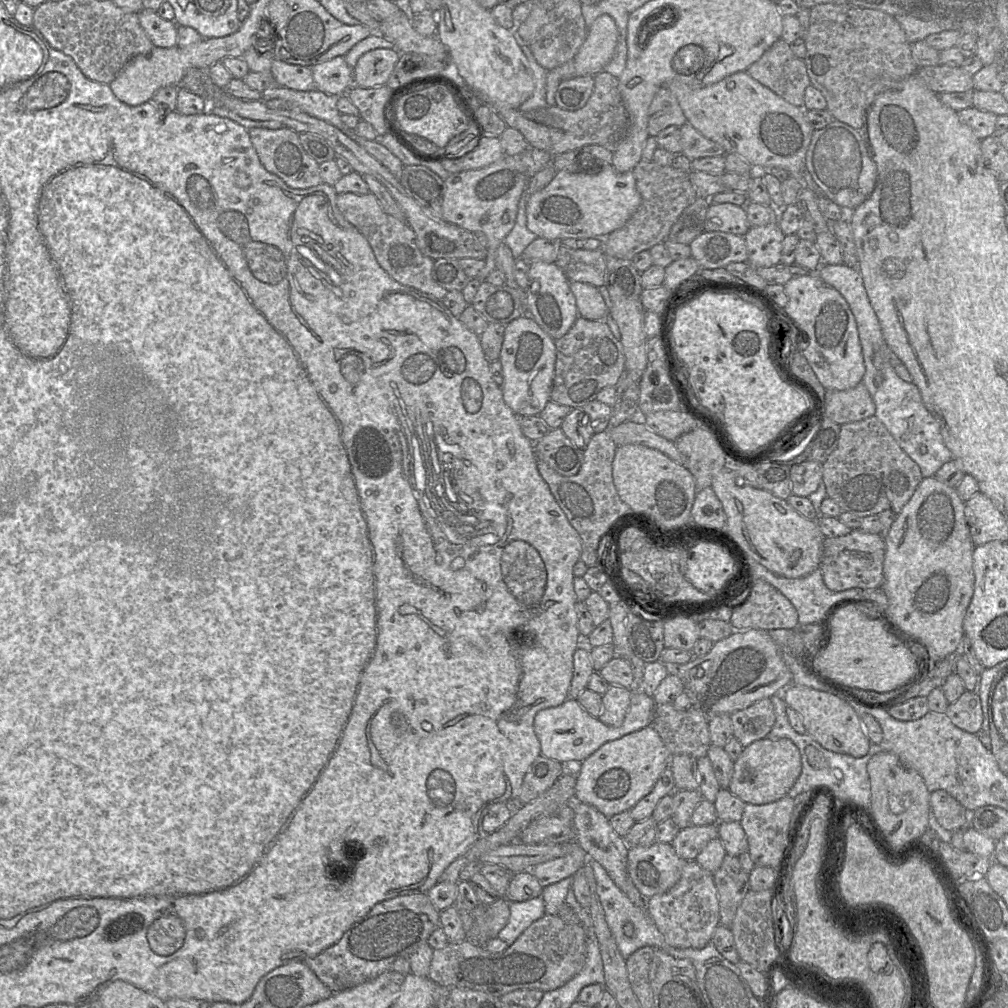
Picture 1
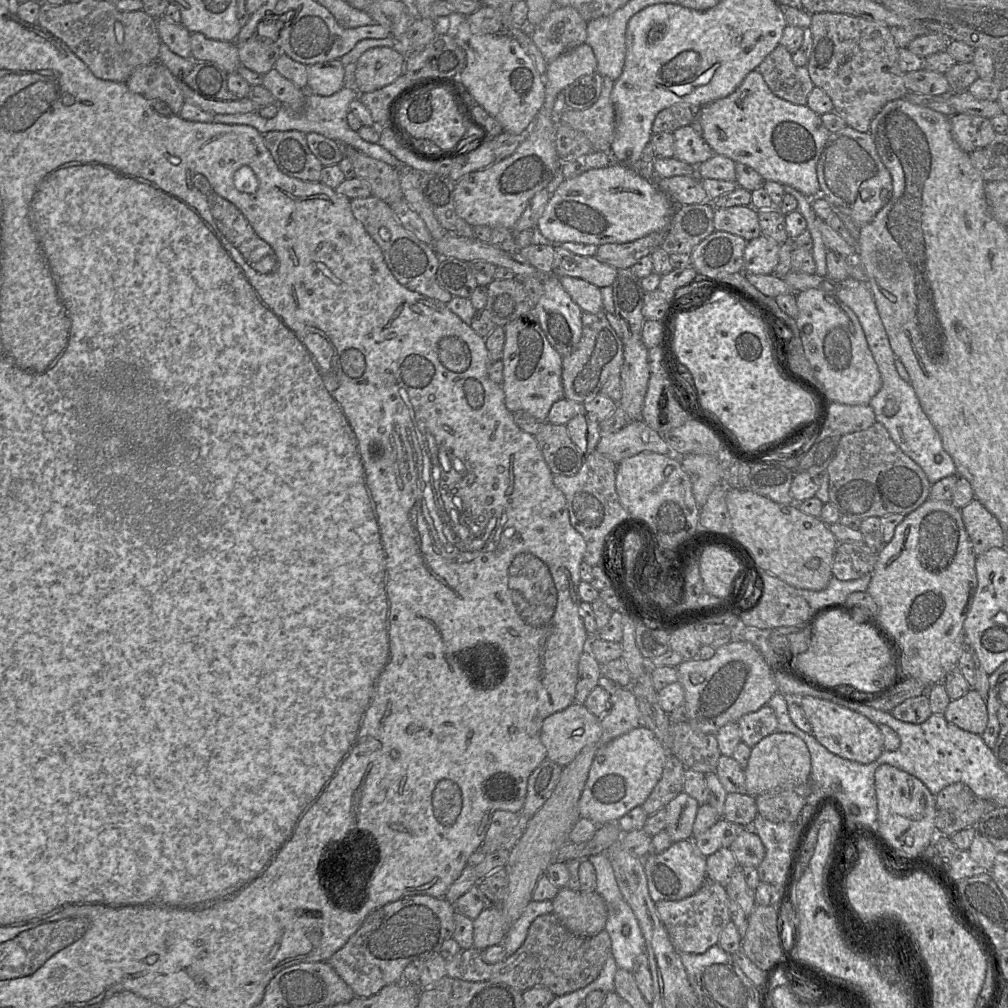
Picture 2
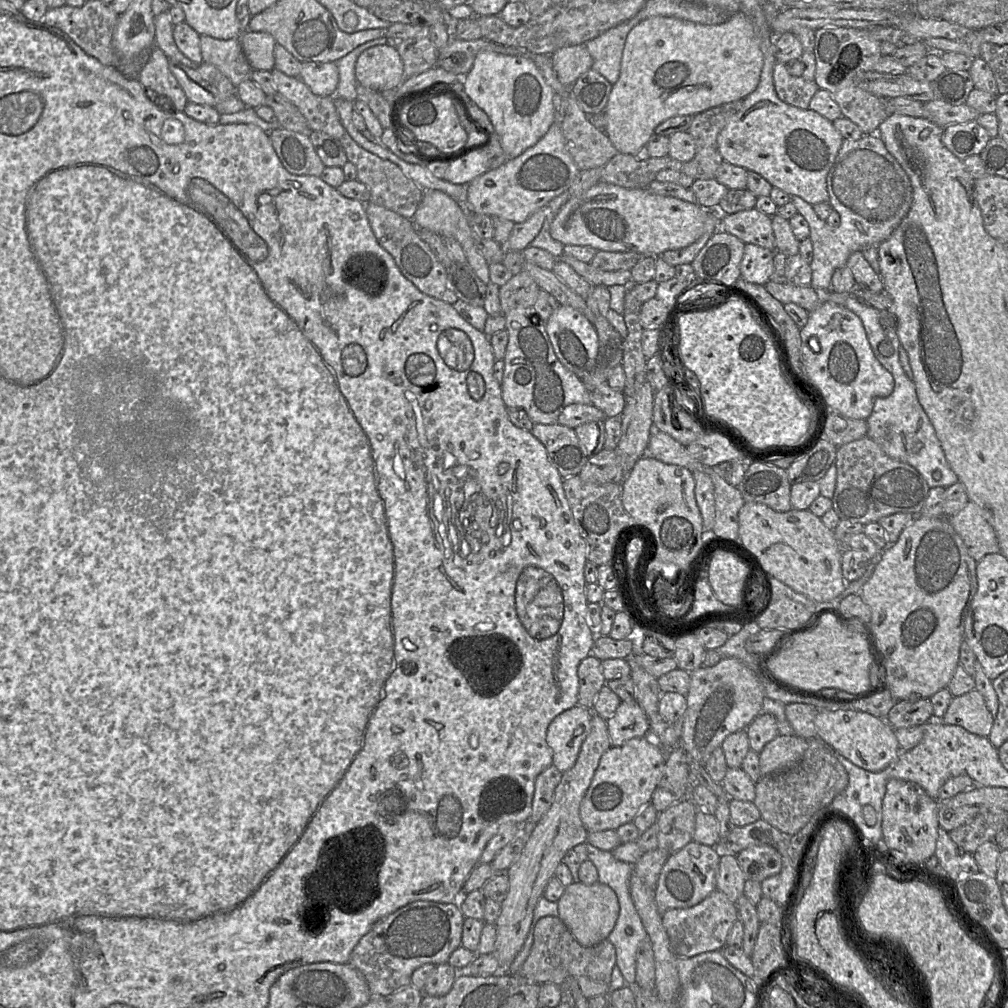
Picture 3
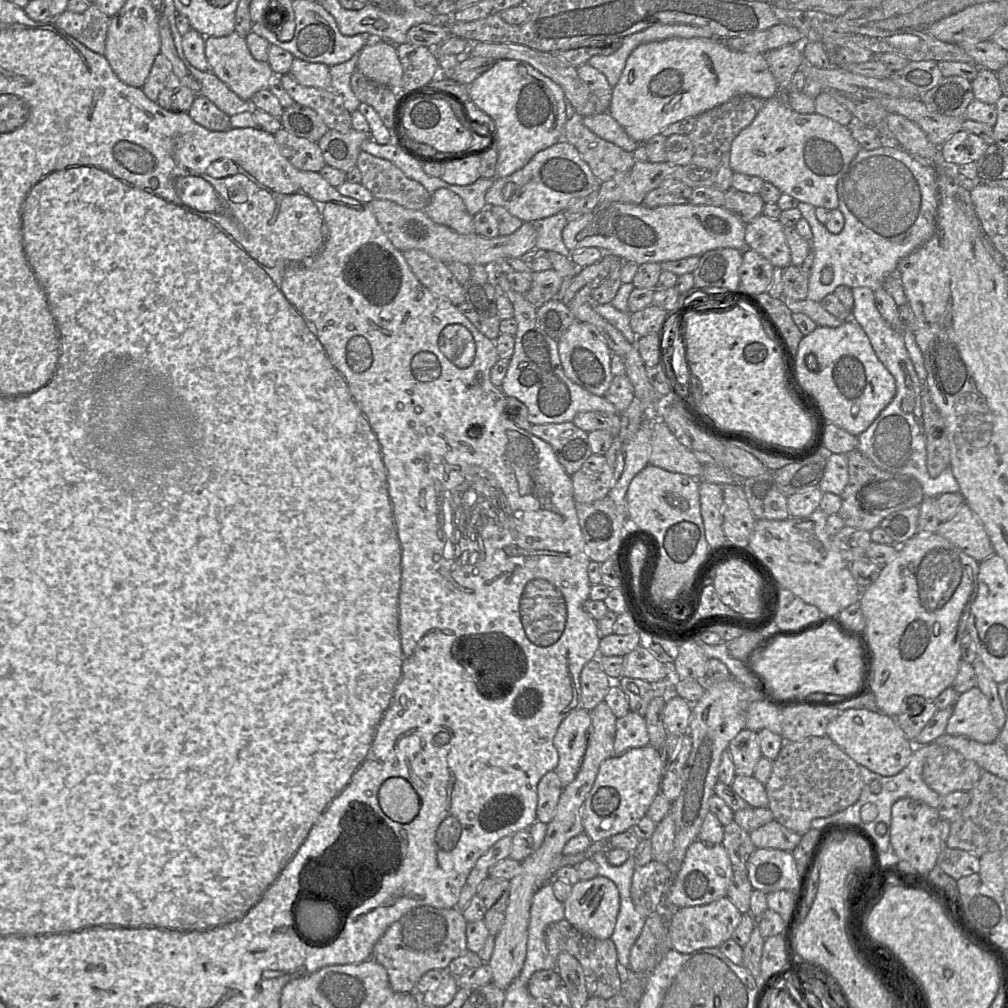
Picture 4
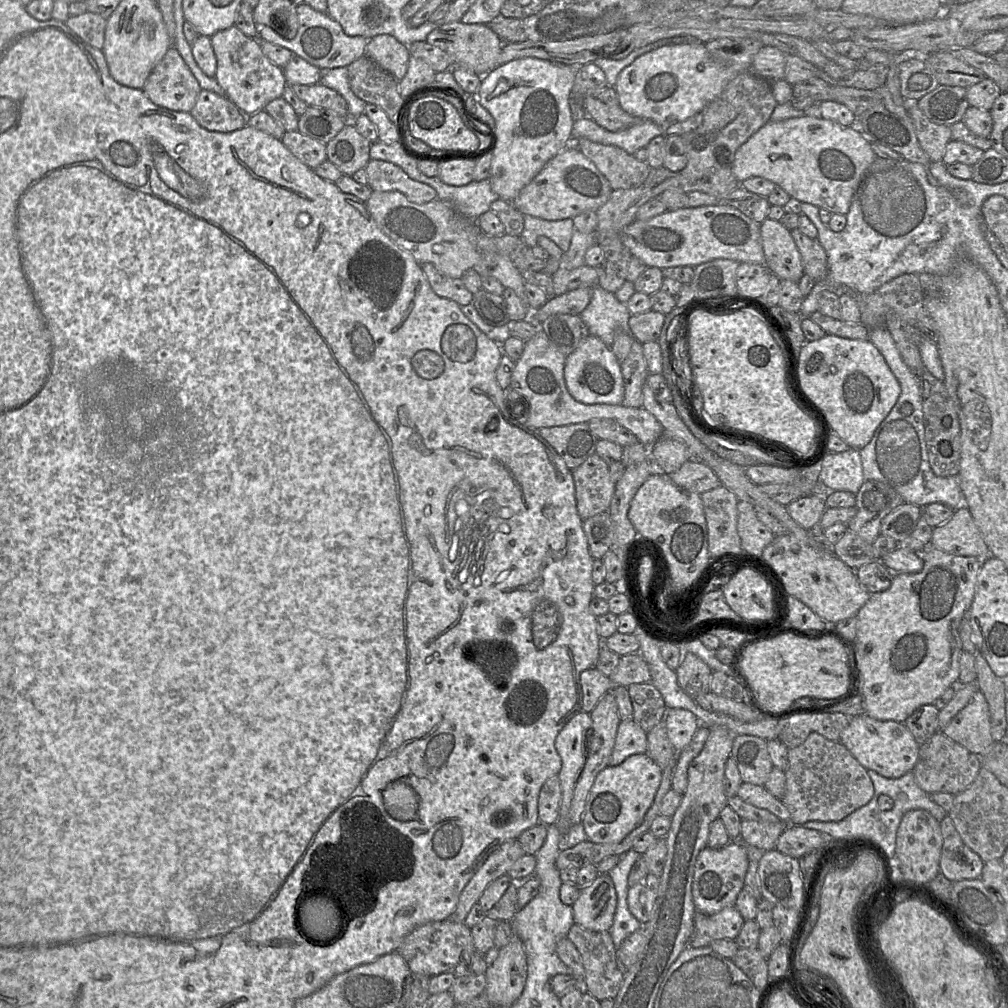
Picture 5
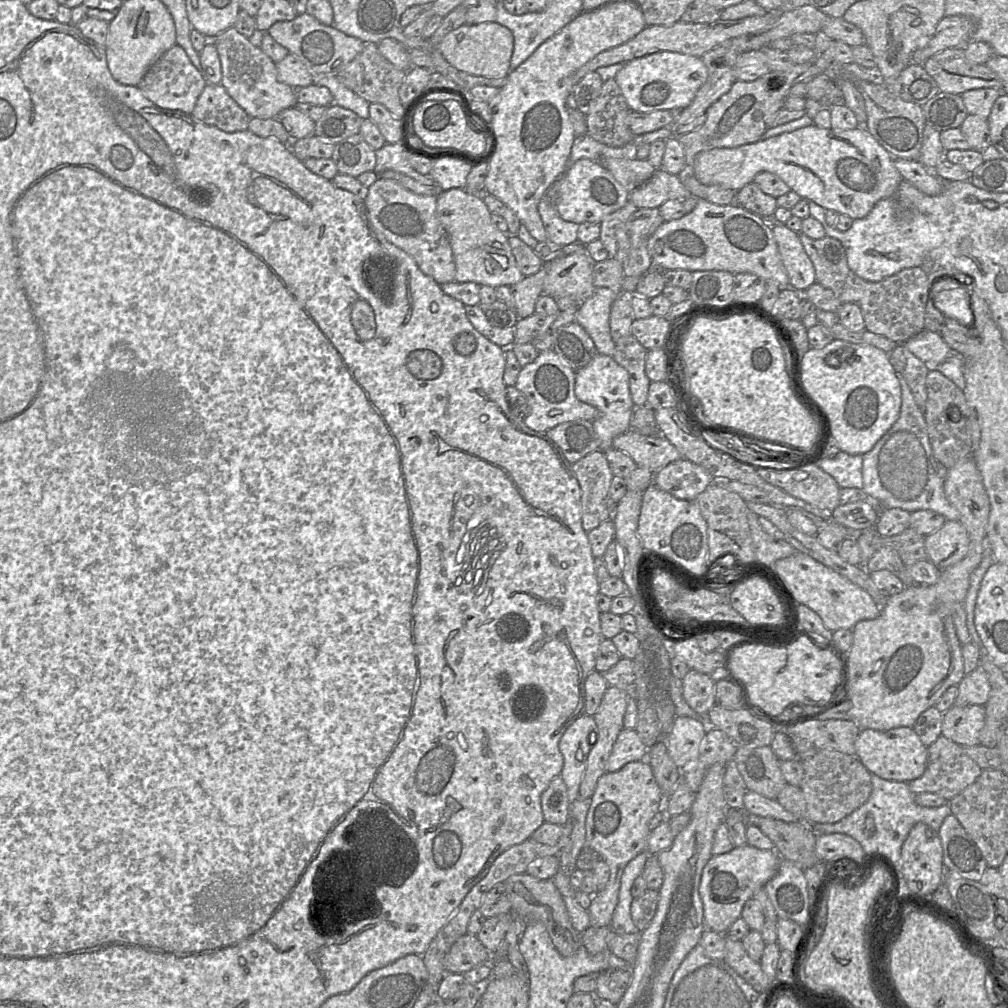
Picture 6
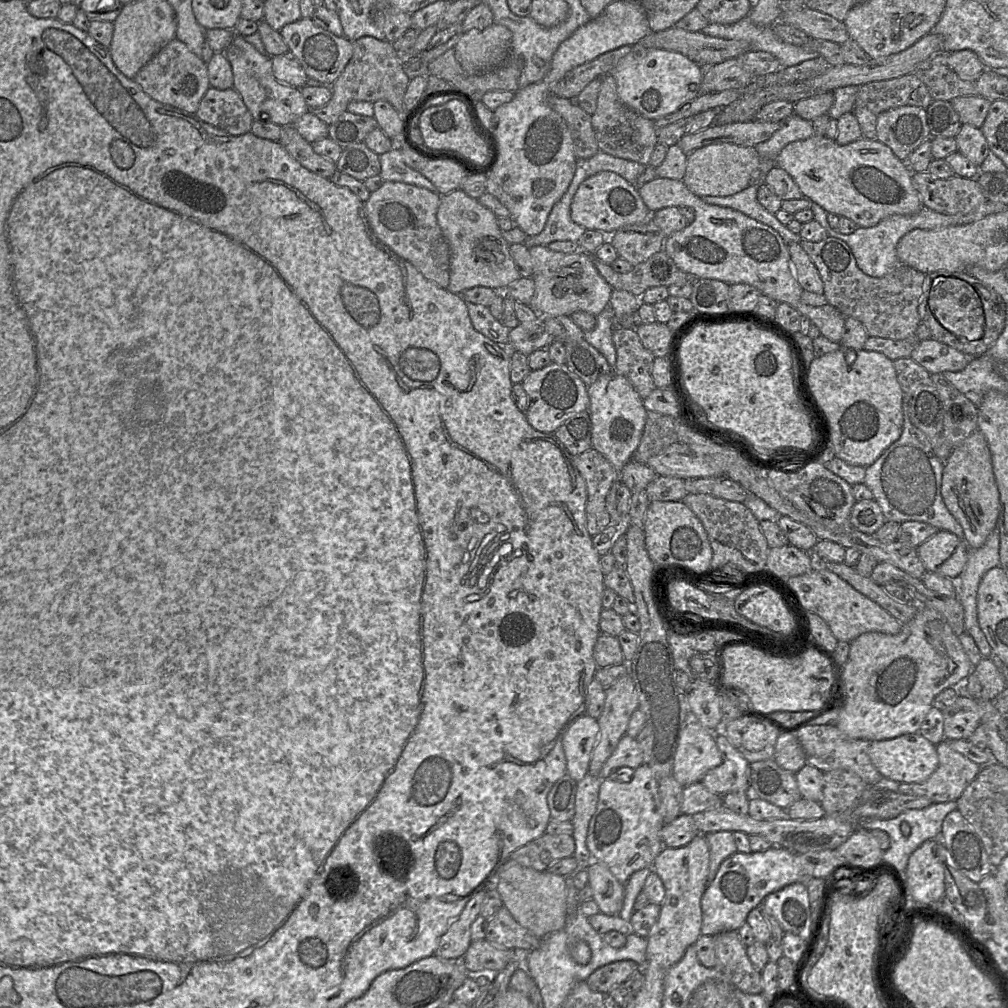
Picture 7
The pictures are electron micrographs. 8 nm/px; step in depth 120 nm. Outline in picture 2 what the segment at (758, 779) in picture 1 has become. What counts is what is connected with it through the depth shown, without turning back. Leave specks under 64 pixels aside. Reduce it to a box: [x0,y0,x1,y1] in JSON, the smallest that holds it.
[744,731,811,797]

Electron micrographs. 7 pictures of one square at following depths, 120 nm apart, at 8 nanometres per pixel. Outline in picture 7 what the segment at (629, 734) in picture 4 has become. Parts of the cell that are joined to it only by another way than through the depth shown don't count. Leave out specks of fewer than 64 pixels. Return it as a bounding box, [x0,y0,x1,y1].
[600,734,646,778]

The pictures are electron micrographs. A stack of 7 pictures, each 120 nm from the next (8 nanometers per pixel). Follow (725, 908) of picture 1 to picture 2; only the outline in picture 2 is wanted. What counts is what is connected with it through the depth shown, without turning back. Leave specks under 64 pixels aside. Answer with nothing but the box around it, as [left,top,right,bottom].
[725,864,756,939]

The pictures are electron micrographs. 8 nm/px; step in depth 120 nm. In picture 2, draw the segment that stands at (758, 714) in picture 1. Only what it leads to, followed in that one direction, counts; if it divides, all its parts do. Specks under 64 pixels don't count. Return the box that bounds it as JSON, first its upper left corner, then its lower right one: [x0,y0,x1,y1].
[737,705,777,747]

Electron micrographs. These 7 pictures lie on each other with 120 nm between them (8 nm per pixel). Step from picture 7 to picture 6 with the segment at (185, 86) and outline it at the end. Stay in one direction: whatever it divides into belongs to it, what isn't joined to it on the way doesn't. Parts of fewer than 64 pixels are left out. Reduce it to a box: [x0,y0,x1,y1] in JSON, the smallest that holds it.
[138,44,206,114]

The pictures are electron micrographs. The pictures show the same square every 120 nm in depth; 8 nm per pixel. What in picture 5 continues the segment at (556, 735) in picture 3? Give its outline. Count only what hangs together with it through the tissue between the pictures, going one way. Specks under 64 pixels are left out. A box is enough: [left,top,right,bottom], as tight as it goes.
[555,711,594,838]

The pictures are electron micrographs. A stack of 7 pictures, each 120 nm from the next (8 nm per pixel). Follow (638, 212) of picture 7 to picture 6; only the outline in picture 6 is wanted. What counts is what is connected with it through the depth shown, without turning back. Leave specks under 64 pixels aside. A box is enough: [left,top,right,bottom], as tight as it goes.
[547,159,629,224]

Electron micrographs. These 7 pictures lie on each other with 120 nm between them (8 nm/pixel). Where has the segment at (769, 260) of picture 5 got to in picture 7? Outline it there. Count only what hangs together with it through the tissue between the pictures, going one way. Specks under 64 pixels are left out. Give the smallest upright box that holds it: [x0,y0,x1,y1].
[787,243,824,294]

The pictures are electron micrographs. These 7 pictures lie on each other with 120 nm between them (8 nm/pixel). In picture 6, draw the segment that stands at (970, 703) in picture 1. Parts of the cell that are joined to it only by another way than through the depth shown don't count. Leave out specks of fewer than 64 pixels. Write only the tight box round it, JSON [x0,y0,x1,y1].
[942,705,985,747]

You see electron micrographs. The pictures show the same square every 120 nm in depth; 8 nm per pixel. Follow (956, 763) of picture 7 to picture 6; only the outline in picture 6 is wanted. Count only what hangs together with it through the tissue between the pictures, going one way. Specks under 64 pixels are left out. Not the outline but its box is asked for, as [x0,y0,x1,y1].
[908,735,982,802]

